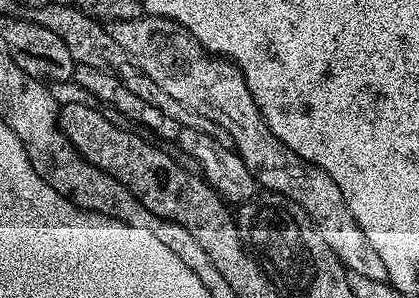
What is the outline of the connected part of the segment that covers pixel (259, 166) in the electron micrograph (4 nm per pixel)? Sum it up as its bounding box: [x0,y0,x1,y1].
[109,16,387,282]

